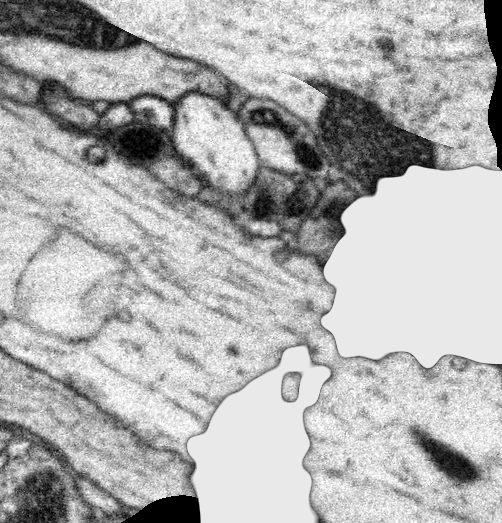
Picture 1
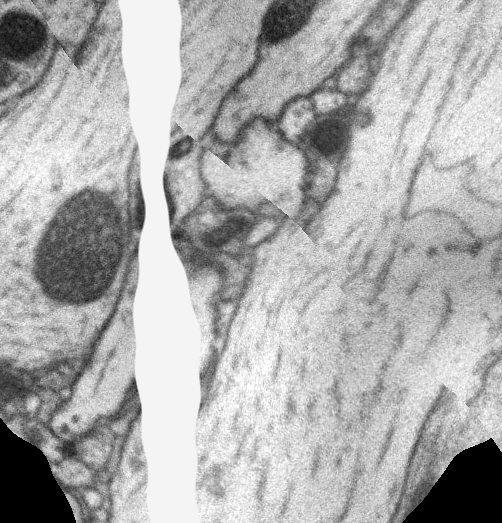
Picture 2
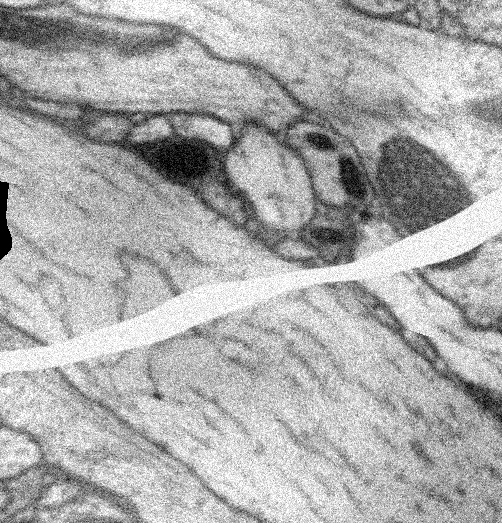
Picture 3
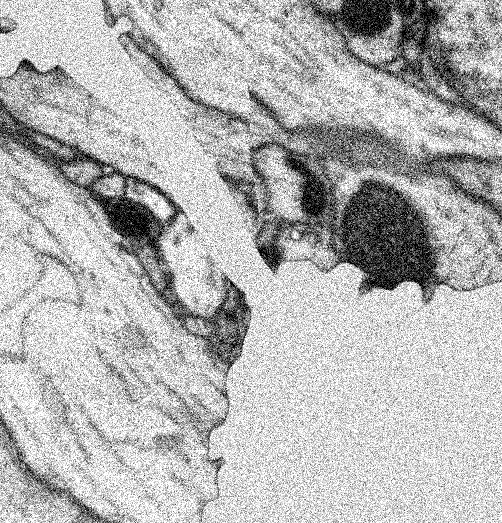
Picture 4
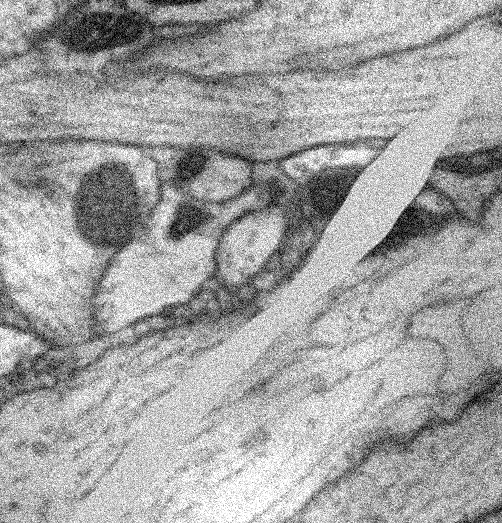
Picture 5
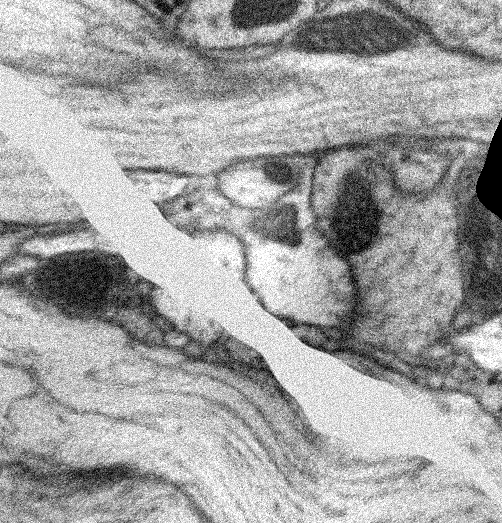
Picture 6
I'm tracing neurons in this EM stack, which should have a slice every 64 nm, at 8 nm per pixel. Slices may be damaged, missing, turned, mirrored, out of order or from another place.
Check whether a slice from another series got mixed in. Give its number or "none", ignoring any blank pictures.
none

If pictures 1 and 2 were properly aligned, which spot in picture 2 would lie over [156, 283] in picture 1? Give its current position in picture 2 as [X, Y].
[388, 241]

